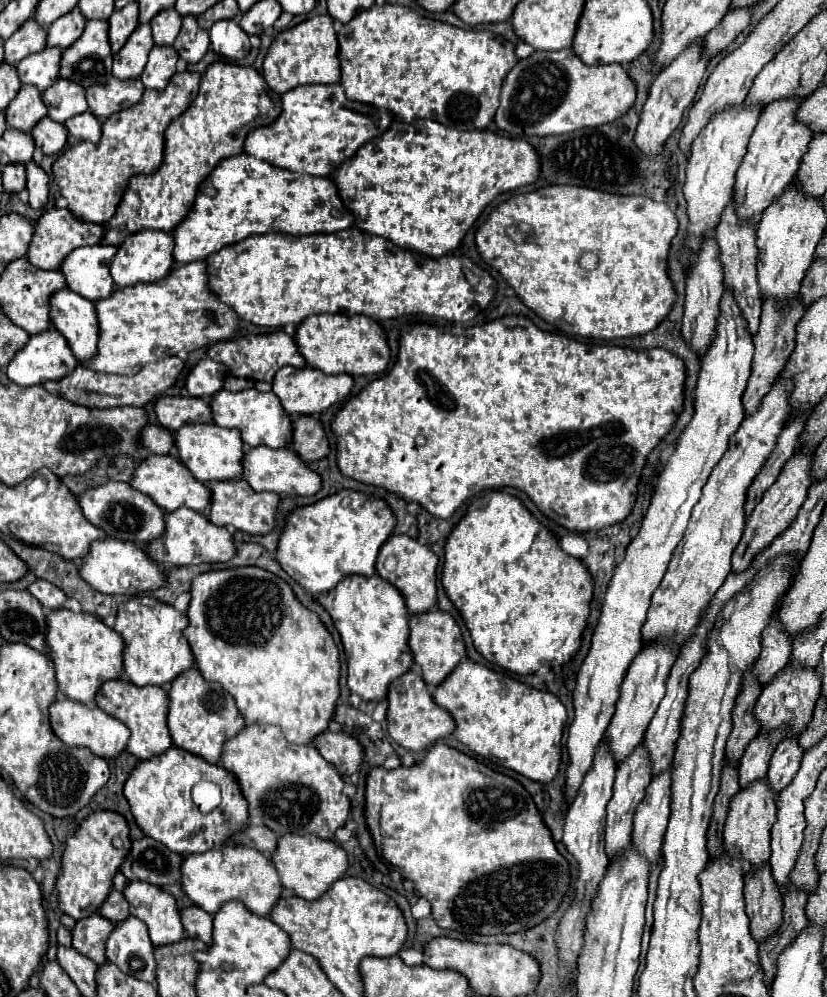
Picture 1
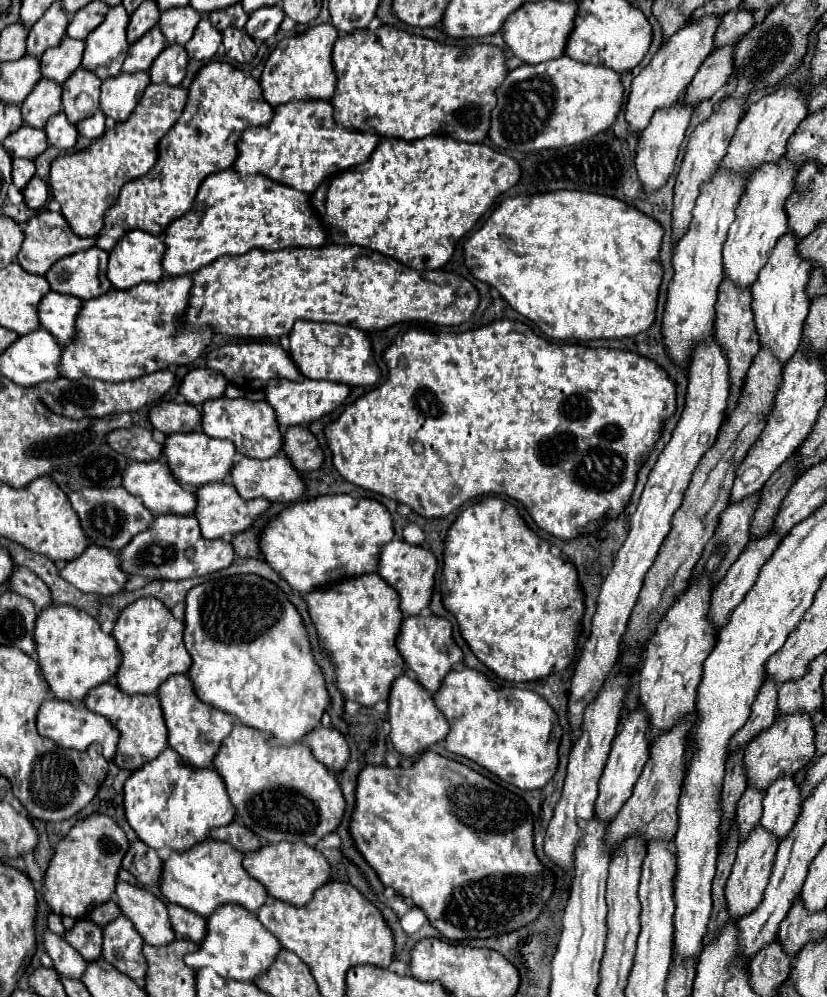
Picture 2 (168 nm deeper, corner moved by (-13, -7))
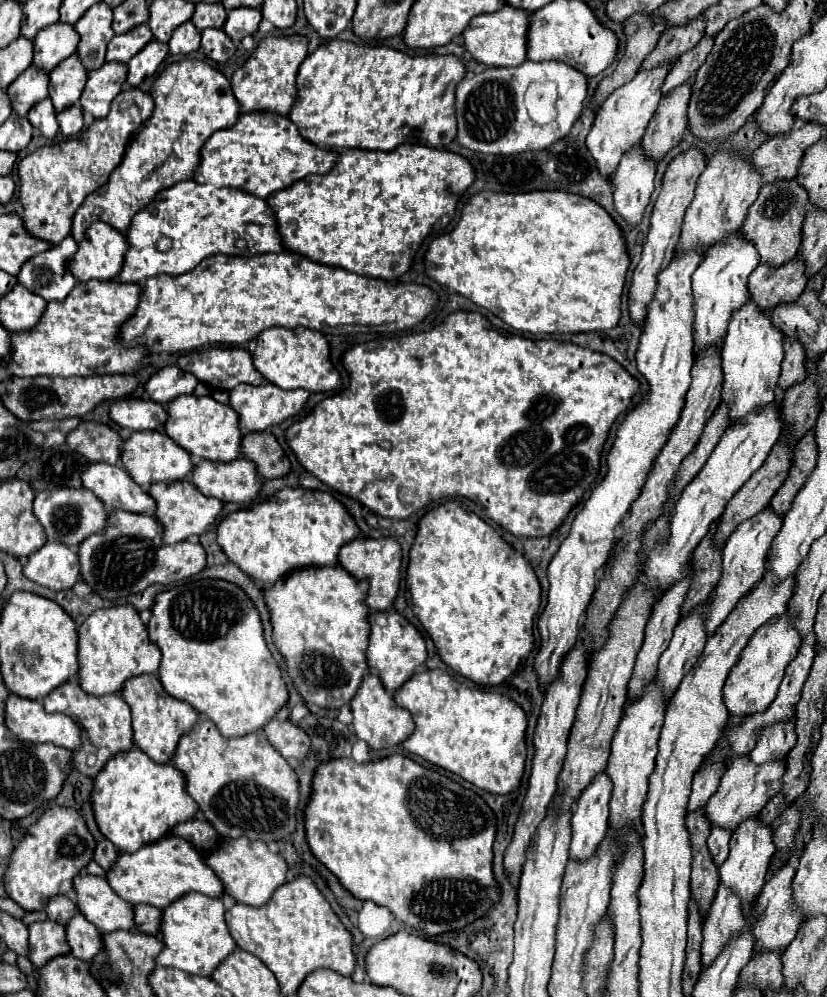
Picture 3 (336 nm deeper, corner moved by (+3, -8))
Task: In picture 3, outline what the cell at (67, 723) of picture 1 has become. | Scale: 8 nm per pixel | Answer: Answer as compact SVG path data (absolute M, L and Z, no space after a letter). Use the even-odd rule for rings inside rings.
M10 694L8 702L6 702L6 726L16 738L20 738L24 742L52 742L54 746L64 746L70 750L78 750L82 746L82 736L80 736L78 724L72 718L68 718L66 714L46 712L40 700L28 700L28 698Z

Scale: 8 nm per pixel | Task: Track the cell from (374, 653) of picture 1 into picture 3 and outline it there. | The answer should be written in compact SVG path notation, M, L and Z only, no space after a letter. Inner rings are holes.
M342 566L296 570L284 582L264 590L272 614L274 642L286 658L290 682L306 704L340 710L358 694L364 676L370 672L366 658L370 608L366 596L368 582L352 578Z

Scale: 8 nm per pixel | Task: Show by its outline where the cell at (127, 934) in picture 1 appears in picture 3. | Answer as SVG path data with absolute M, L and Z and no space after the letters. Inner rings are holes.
M76 914L66 924L66 934L68 944L72 948L72 956L84 962L92 962L92 958L104 950L104 934L96 930L96 926L88 922L82 914Z

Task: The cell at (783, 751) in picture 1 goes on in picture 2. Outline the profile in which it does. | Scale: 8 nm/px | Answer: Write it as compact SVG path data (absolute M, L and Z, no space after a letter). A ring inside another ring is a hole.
M780 777L768 787L764 795L764 813L760 825L780 841L792 831L792 825L796 823L800 811L802 797L798 785L792 777Z

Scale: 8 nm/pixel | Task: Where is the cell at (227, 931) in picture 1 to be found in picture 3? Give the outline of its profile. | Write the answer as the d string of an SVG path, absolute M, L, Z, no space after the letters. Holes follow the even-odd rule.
M186 894L172 906L164 908L162 912L164 950L156 958L158 966L178 968L198 976L210 976L236 950L236 942L228 932L224 912L226 908L220 898L208 898L204 894Z

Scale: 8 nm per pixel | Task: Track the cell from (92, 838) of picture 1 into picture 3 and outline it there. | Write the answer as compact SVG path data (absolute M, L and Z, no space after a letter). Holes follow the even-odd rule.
M52 806L26 830L26 836L14 848L12 862L4 874L8 896L26 912L42 912L54 896L72 896L74 878L92 862L94 848L96 840L86 828L84 818L74 808Z

